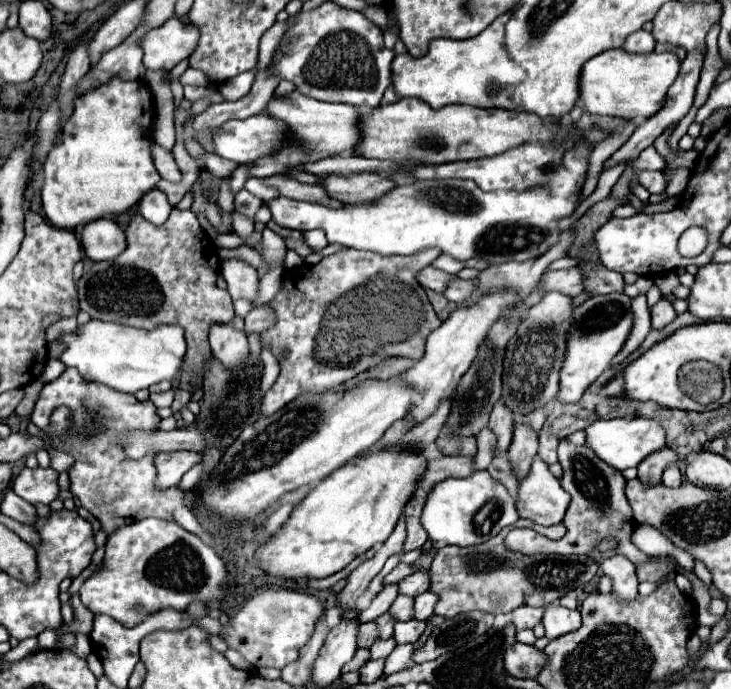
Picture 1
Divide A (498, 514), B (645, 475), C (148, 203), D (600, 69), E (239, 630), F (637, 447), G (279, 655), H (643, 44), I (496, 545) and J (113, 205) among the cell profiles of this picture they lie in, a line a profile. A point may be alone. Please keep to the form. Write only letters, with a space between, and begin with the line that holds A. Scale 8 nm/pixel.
A
B
C
D
E G
F
H
I
J

